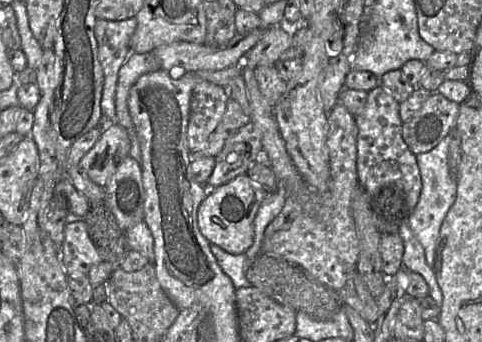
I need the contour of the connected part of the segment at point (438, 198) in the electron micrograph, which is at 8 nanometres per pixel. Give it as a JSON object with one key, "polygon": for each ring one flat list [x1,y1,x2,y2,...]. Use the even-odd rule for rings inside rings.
{"polygon":[[450,132,431,151,416,155,422,187,419,200,408,219,408,224,415,237,422,244,425,251,426,261,432,269,442,222,449,209,454,204,457,195,456,178,453,176,448,163,451,138,452,135]]}

